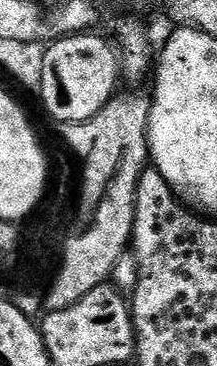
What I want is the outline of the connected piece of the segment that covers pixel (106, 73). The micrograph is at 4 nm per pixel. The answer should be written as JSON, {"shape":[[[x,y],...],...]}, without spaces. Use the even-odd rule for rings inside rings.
{"shape":[[[93,32],[72,34],[69,38],[58,38],[56,42],[48,43],[44,47],[45,59],[39,94],[46,112],[57,122],[88,122],[109,103],[110,98],[114,97],[116,90],[113,89],[116,88],[117,82],[119,83],[119,54],[110,43],[109,47],[103,39],[96,38],[95,35]]]}

